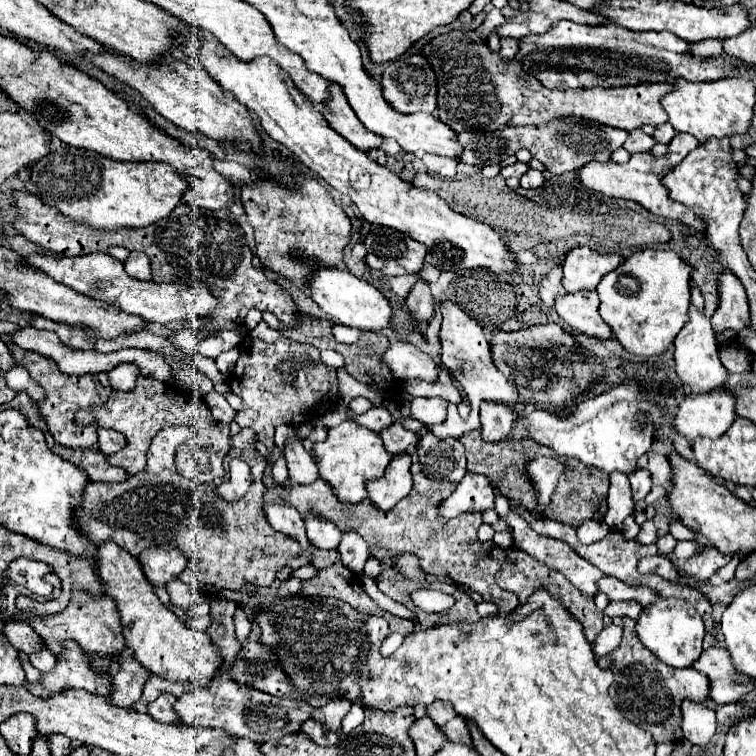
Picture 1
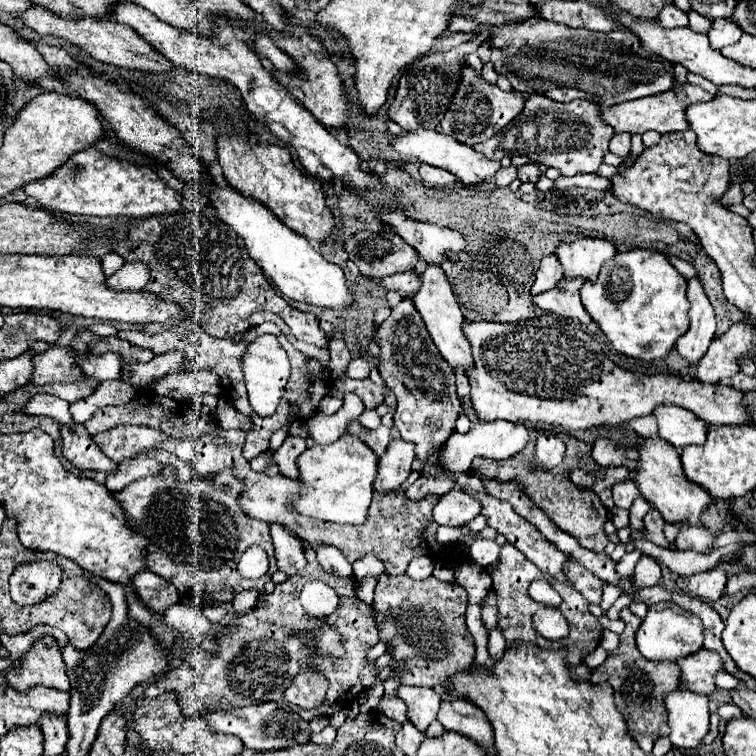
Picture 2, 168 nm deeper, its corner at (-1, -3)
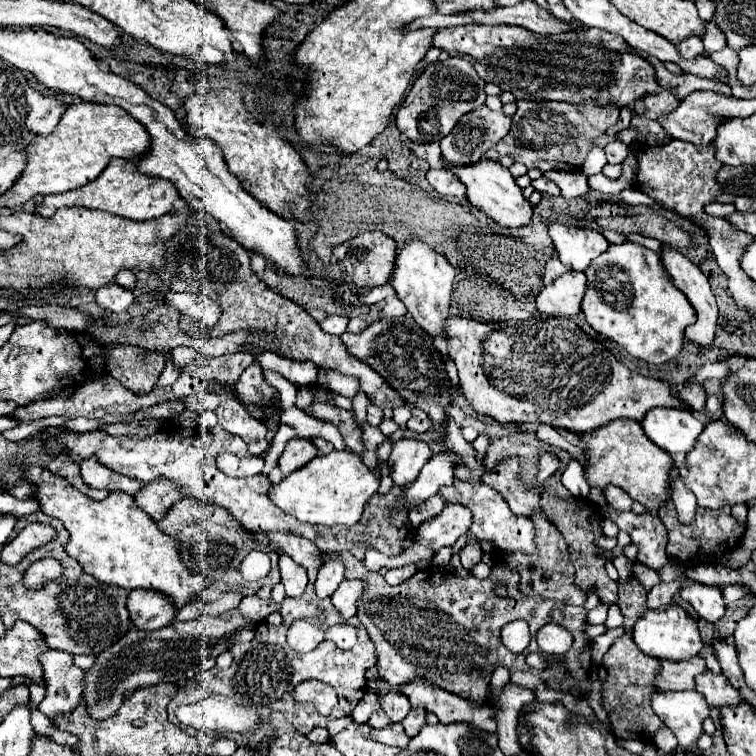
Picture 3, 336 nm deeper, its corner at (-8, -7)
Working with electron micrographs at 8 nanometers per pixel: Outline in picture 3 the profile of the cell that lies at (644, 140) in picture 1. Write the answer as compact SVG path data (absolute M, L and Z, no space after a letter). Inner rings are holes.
M614 140L610 144L606 144L606 156L608 156L608 162L610 164L622 164L624 158L628 156L628 146Z

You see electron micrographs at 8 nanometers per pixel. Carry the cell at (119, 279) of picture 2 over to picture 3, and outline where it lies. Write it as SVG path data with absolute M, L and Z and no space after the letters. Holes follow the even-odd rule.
M106 284L96 292L98 306L106 308L108 312L126 312L134 302L134 292L126 290L118 284Z

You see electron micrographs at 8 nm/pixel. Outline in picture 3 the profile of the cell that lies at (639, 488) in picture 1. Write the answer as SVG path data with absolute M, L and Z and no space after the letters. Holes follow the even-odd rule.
M612 484L606 486L606 500L608 500L608 504L610 504L612 508L616 508L616 510L620 510L620 512L630 510L630 506L632 506L632 502L634 502L634 500L630 500L630 494L628 494L626 490L622 490L622 488L618 488L618 486L612 486Z

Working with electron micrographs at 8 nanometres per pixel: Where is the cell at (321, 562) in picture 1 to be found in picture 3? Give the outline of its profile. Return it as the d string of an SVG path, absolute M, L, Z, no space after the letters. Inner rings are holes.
M288 554L280 556L280 576L282 576L282 584L286 588L286 596L302 596L308 584L308 576L306 570L296 564Z

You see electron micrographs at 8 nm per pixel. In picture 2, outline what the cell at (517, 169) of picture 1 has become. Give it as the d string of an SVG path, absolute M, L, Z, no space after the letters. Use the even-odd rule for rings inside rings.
M525 164L525 166L519 168L519 178L521 178L523 182L537 184L539 178L541 178L541 172L539 172L539 168L537 168L535 164Z

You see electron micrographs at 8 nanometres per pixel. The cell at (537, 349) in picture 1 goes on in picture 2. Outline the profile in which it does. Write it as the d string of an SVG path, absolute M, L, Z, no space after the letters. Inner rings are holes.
M545 314L533 320L521 322L465 322L463 334L467 336L473 352L475 366L467 372L471 386L473 408L483 422L495 422L499 418L509 422L523 422L527 426L549 424L559 426L565 432L587 430L593 426L621 426L633 418L651 414L659 404L675 404L691 410L707 424L751 424L749 412L743 406L743 392L719 386L703 384L697 380L683 380L671 374L641 374L629 372L613 364L603 352L601 344L577 322ZM509 386L535 386L535 396L529 392L517 392Z

